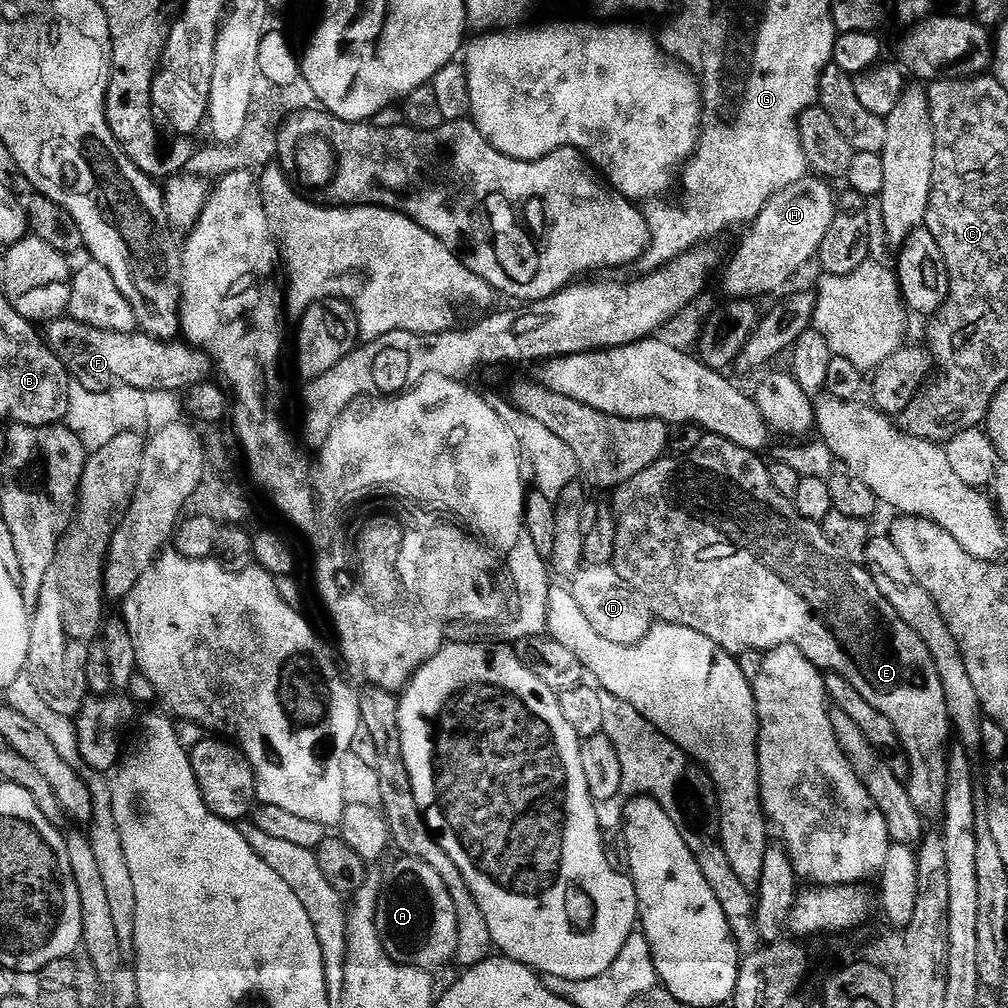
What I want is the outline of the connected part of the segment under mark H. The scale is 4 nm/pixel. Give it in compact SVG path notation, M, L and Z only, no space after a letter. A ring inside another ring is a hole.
M805 178L774 193L756 221L743 233L744 241L737 246L724 272L724 288L729 297L768 296L786 287L811 260L813 263L817 259L822 238L826 238L826 230L830 230L838 211L831 187L827 179Z

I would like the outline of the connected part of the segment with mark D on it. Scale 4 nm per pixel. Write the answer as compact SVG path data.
M607 564L581 567L580 571L571 577L570 587L574 602L578 602L582 614L586 614L586 622L590 622L590 626L594 626L595 632L606 638L606 642L637 644L642 642L642 638L646 638L646 634L652 629L652 609L630 585L618 578L615 568Z

